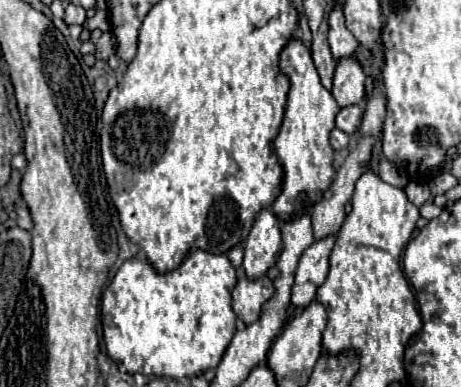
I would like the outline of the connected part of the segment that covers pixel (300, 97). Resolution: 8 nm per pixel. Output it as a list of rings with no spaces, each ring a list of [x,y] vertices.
[[[292,36],[288,44],[280,52],[280,70],[290,80],[290,92],[288,92],[288,104],[284,122],[280,128],[280,134],[274,140],[274,152],[278,156],[278,162],[282,164],[282,188],[272,204],[272,212],[278,218],[286,218],[294,206],[298,206],[298,190],[310,190],[314,194],[314,202],[326,192],[326,186],[330,186],[334,178],[334,150],[328,142],[330,130],[334,128],[334,118],[340,110],[334,96],[320,84],[320,76],[316,72],[316,66],[312,62],[310,48],[298,38]]]

